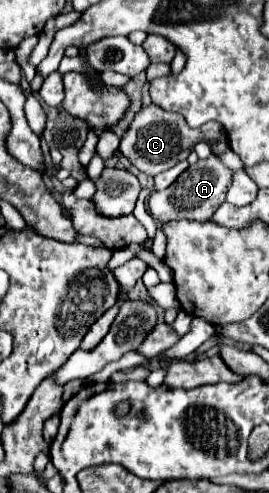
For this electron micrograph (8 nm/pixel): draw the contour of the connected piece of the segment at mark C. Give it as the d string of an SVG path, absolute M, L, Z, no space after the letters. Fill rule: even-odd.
M149 105L149 107L143 107L131 121L127 133L123 135L121 143L119 143L119 153L131 161L133 165L139 167L139 171L155 177L159 175L161 171L167 171L171 169L175 163L179 161L185 161L187 155L191 153L193 145L199 143L199 141L215 141L215 139L223 139L223 127L215 121L211 123L205 123L203 127L199 129L191 129L185 119L181 119L181 115L177 113L169 113L157 105ZM163 123L163 125L159 125Z

